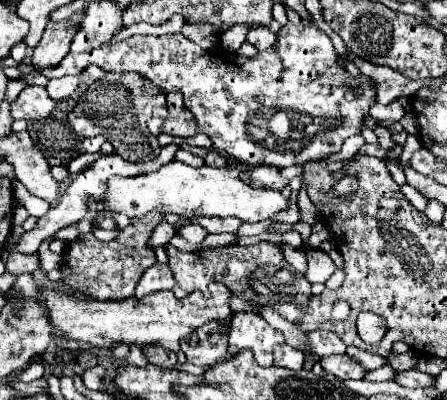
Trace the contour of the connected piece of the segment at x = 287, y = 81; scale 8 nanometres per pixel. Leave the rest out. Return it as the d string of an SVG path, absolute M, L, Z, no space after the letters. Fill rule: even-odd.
M285 24L277 38L279 40L267 52L259 52L255 58L243 58L227 50L207 52L181 34L131 36L121 42L101 44L99 48L85 53L69 53L55 68L44 70L43 74L48 79L61 78L79 74L89 64L97 64L105 72L113 74L137 72L157 88L163 88L163 94L181 90L185 108L193 114L199 132L207 134L219 152L233 156L233 160L243 166L265 164L283 168L329 158L341 150L349 136L361 132L365 118L369 116L369 108L377 102L377 84L365 74L351 78L351 74L339 64L331 38L311 24ZM349 92L353 92L353 100L347 100Z

